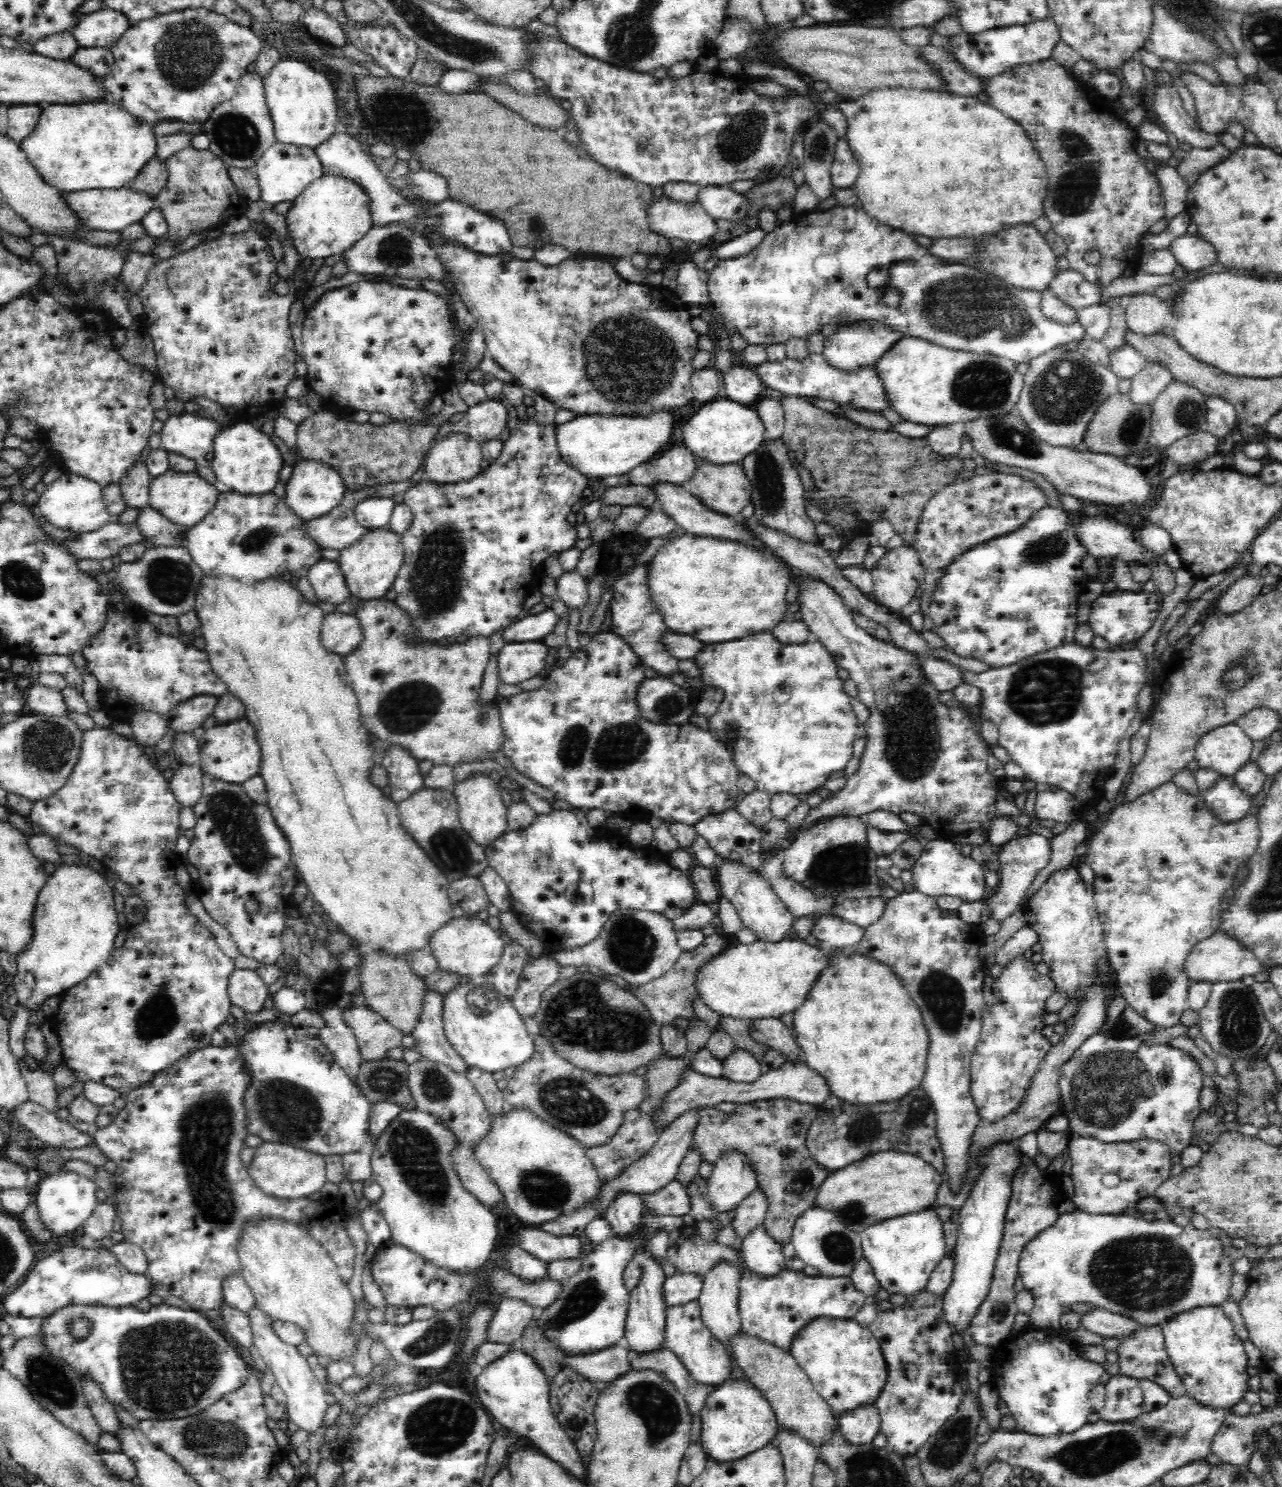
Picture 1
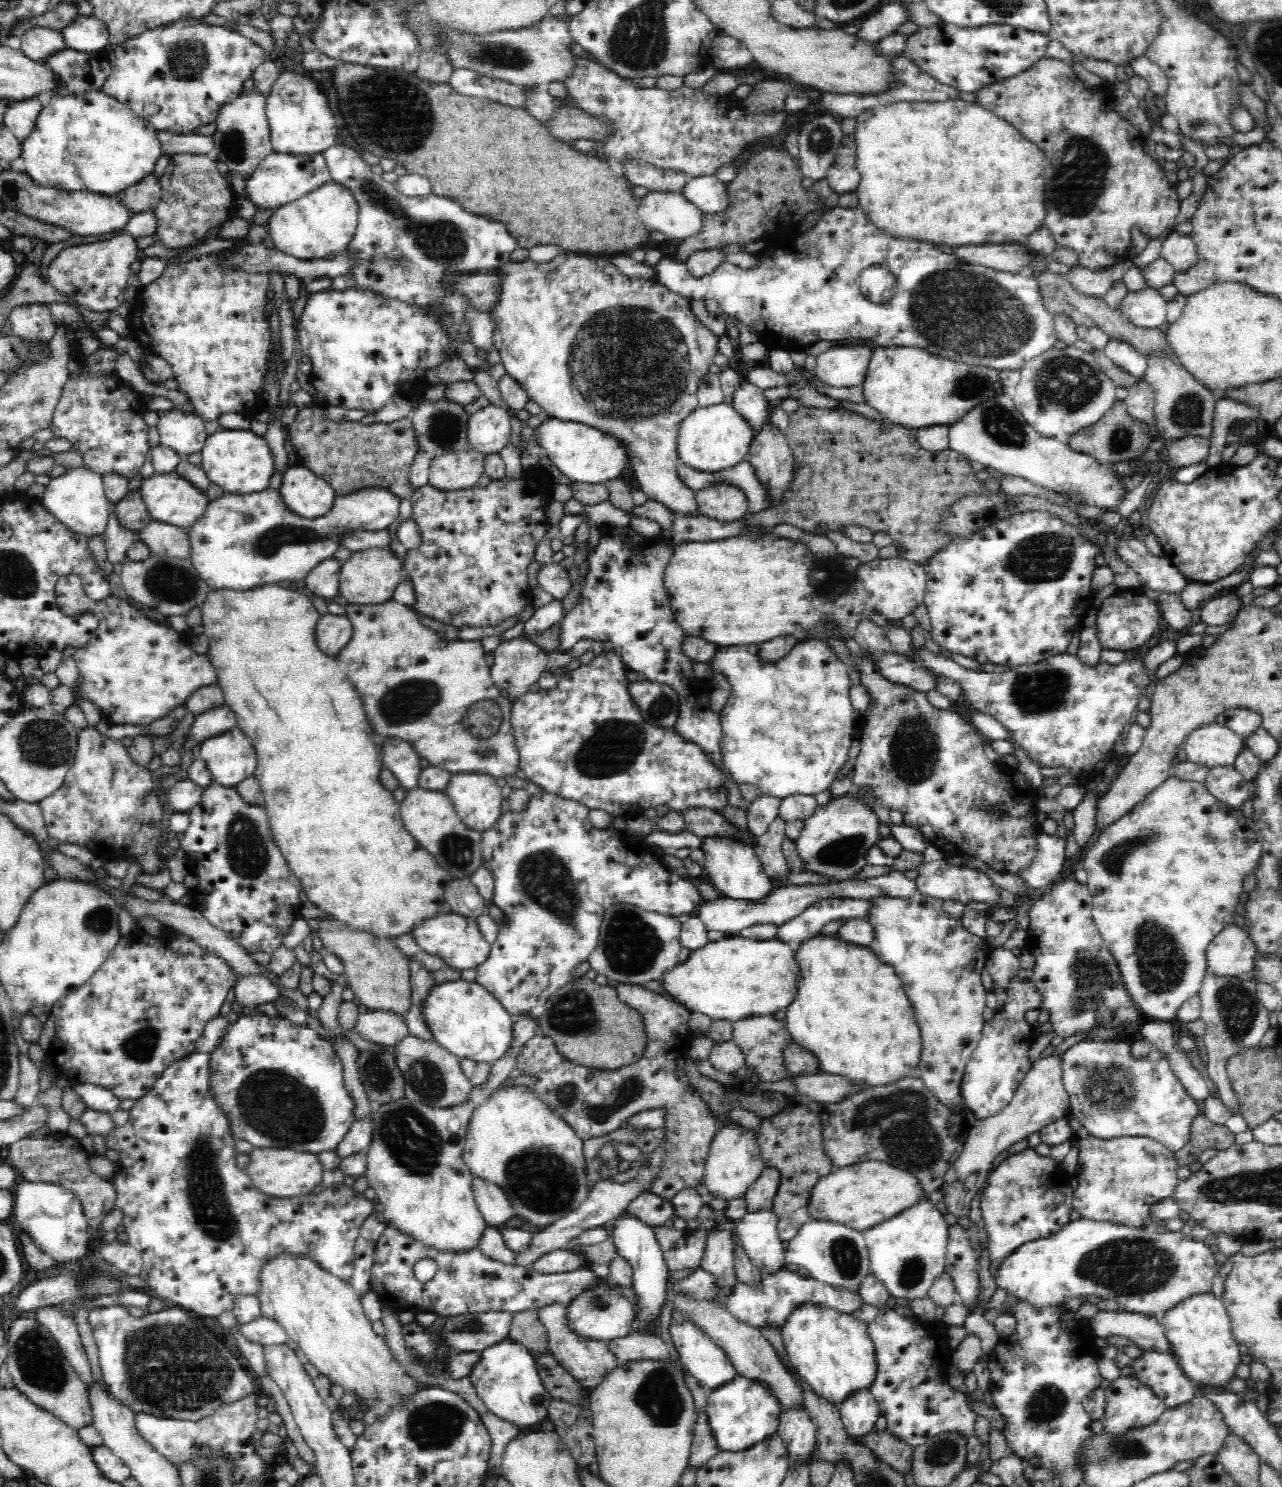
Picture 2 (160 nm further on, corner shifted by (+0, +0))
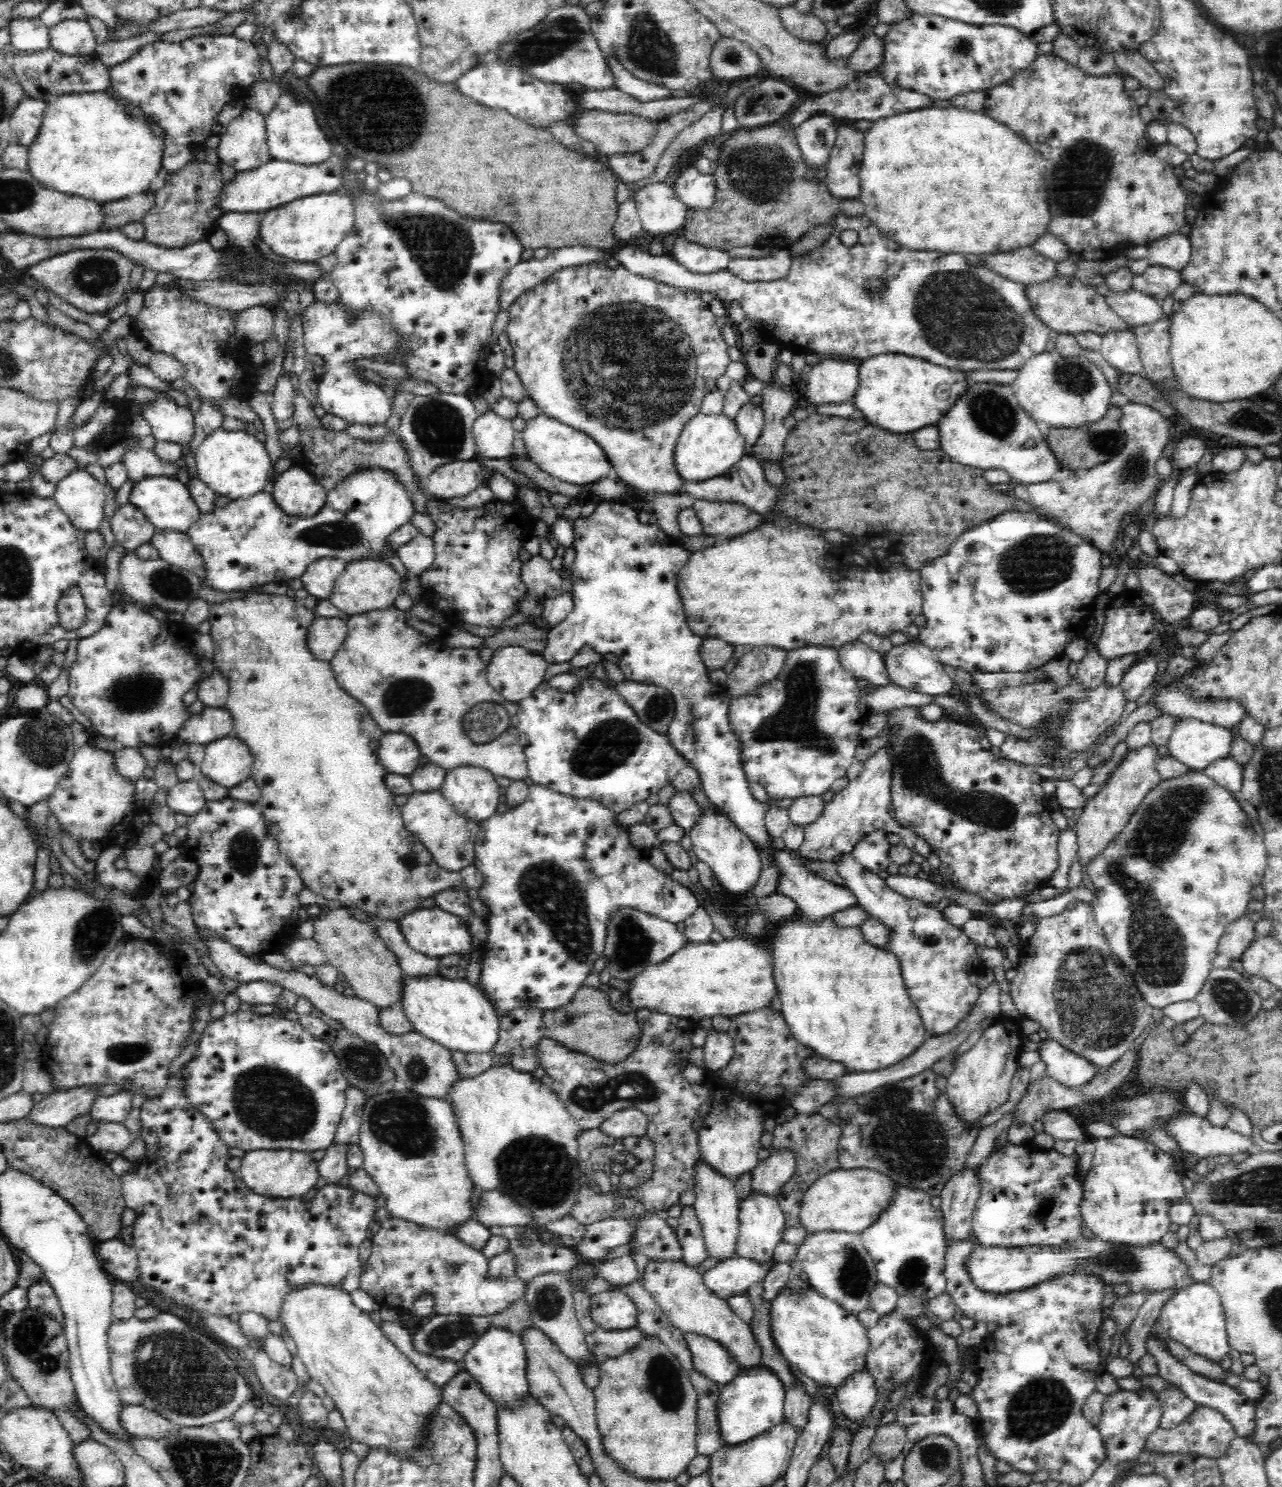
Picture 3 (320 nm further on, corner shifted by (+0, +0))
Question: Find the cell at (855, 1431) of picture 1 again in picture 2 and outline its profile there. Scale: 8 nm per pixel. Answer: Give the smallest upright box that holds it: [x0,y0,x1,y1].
[837,1388,881,1436]

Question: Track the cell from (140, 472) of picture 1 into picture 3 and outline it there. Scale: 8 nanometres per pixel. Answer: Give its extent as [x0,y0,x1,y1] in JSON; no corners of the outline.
[111,503,156,551]

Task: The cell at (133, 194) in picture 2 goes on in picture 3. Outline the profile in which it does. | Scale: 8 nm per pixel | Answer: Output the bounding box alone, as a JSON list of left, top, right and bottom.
[100,190,155,230]

